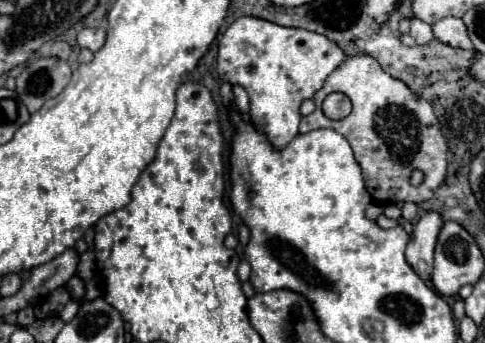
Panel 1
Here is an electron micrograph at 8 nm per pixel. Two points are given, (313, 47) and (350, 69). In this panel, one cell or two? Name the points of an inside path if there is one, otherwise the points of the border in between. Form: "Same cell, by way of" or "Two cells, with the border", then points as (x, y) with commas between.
Two cells, with the border (312, 99), (315, 92), (318, 92), (323, 87), (327, 76), (335, 68), (338, 68), (346, 60), (346, 57)

